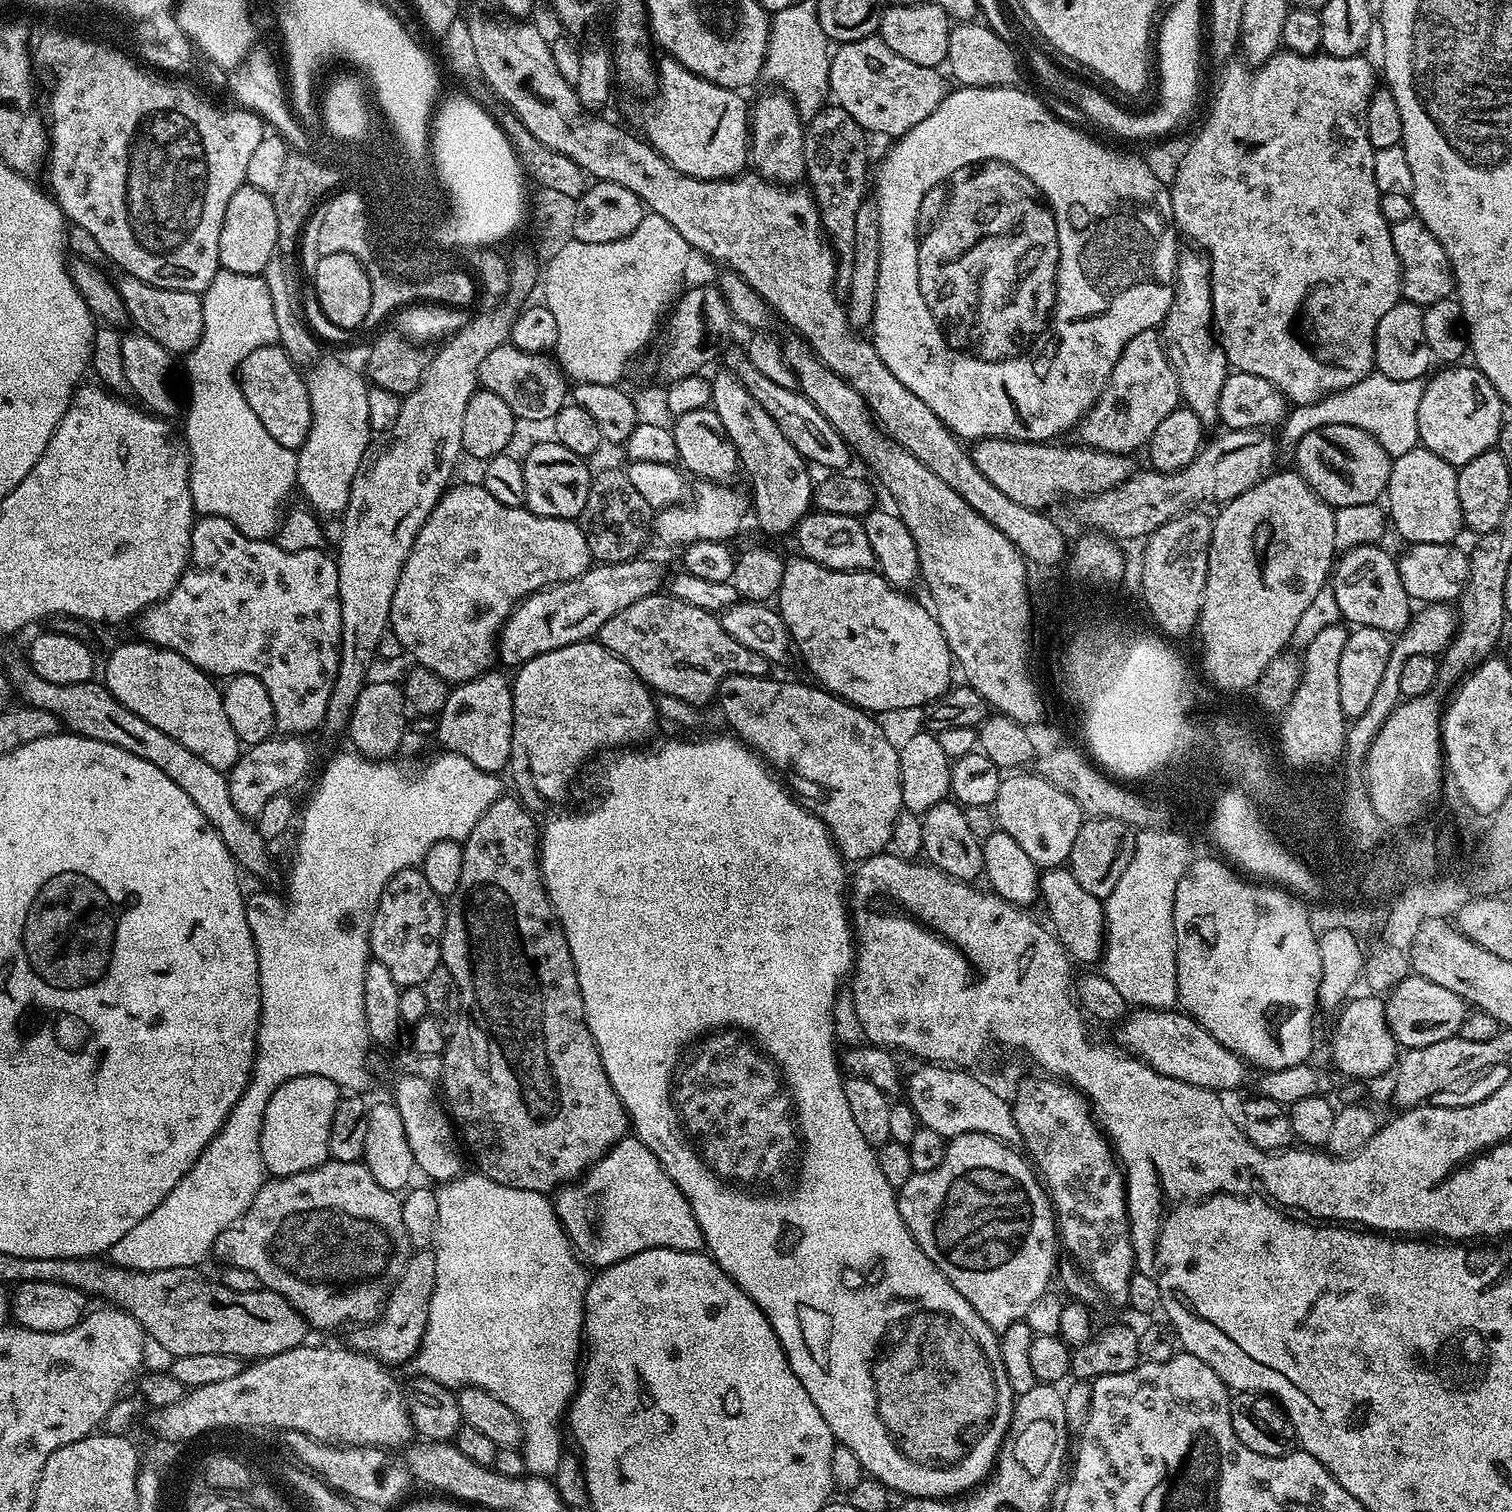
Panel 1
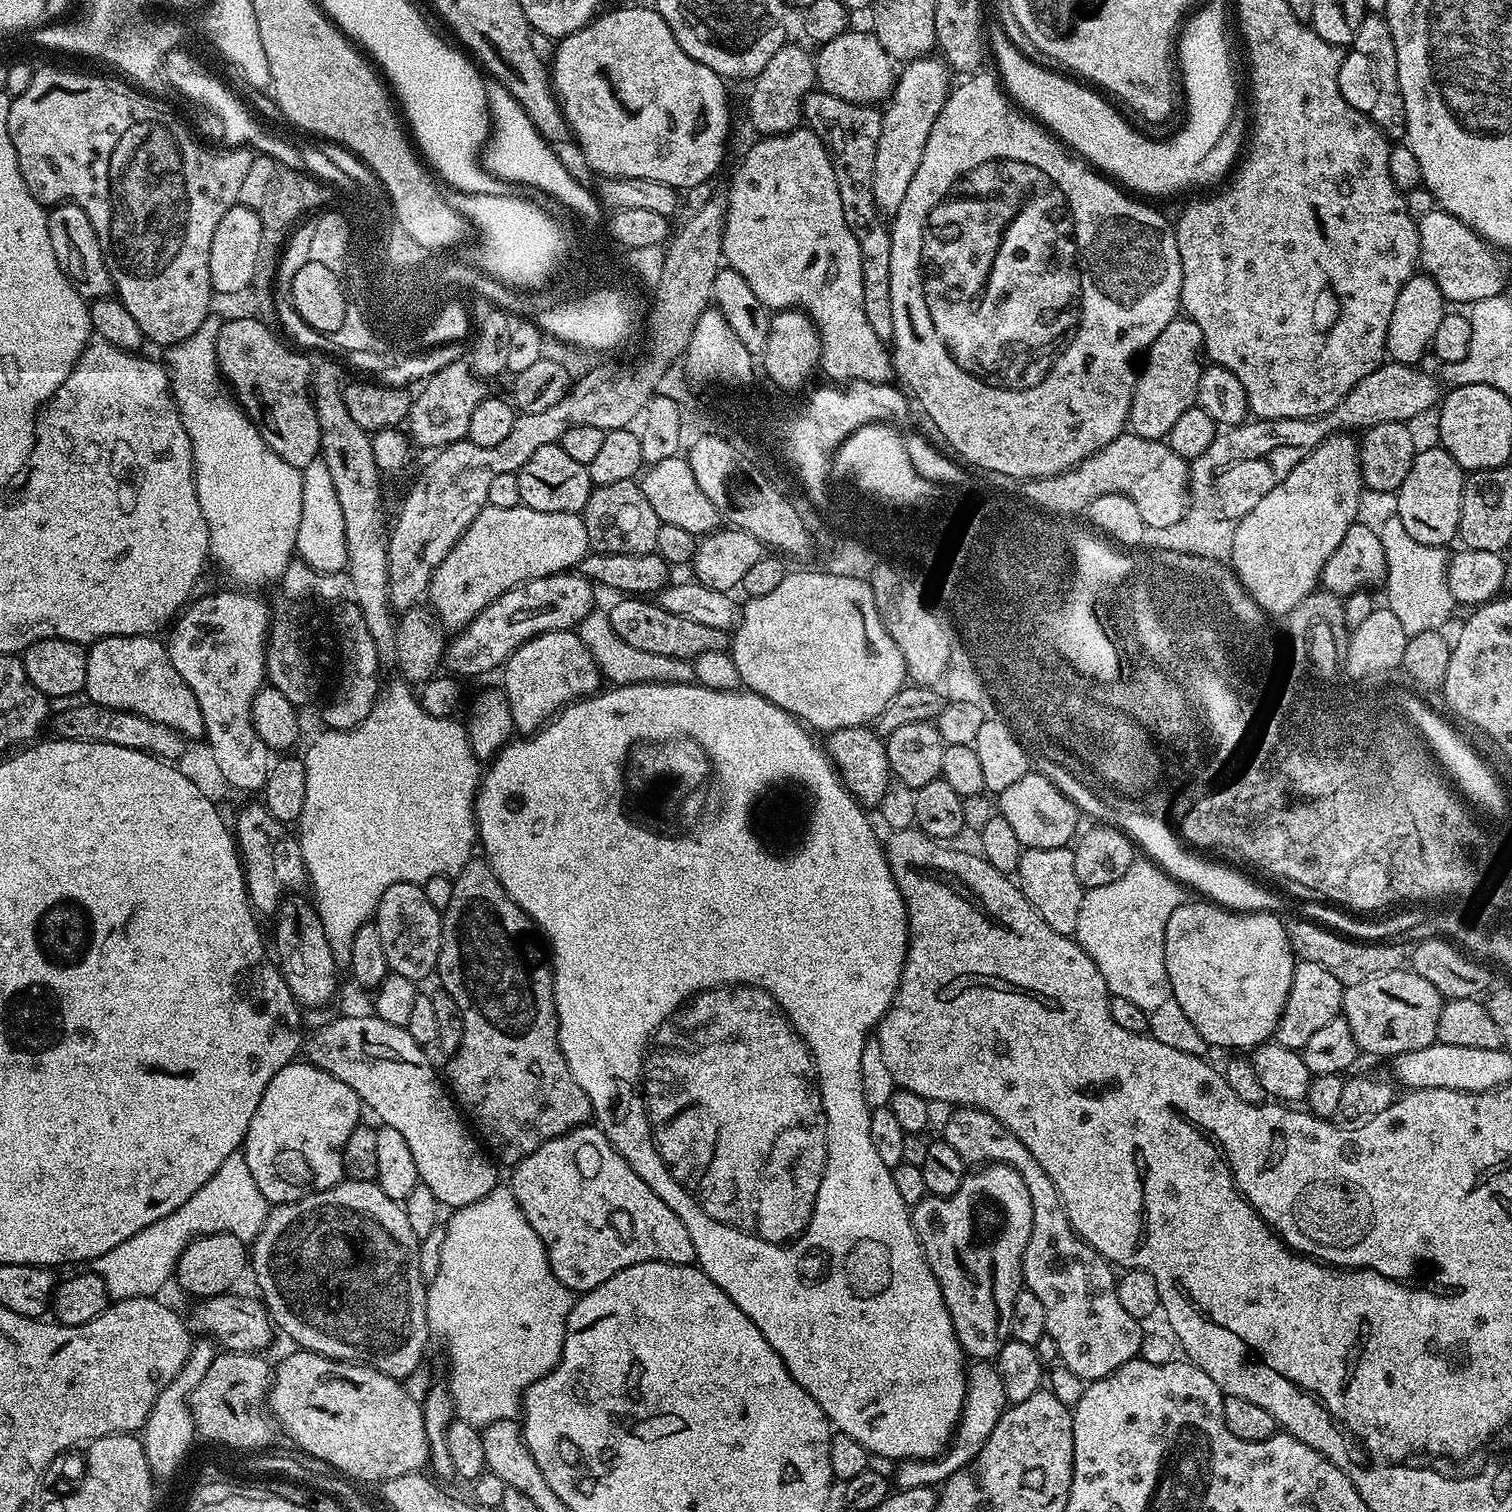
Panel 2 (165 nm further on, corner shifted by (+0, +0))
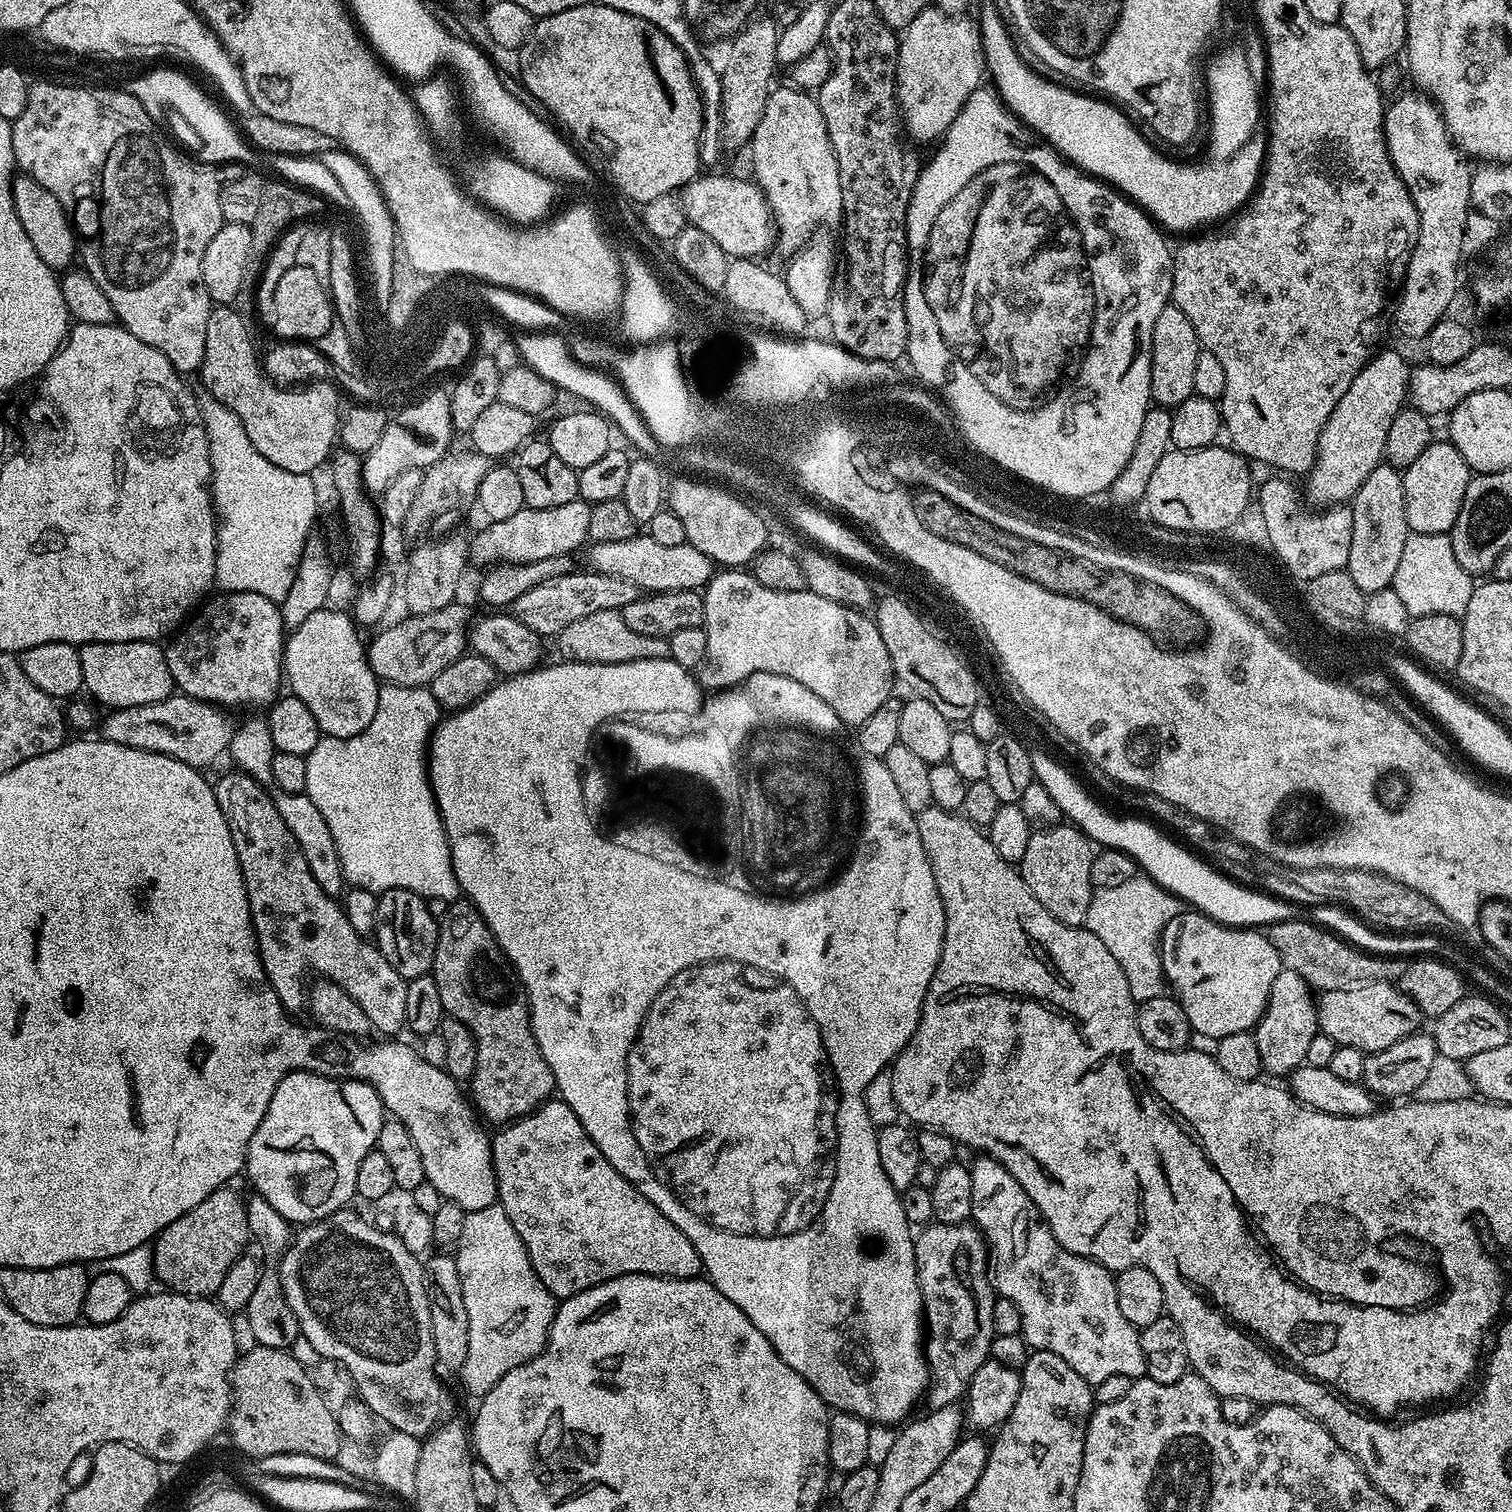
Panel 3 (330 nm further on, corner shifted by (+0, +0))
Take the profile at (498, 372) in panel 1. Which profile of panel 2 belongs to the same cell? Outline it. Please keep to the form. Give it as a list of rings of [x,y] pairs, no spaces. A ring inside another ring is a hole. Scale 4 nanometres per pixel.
[[[464,360],[452,362],[450,366],[446,366],[445,369],[438,370],[437,373],[428,377],[423,385],[425,388],[420,393],[415,393],[412,408],[408,412],[406,432],[411,443],[416,446],[421,444],[424,448],[432,448],[431,450],[439,450],[448,444],[465,439],[470,426],[470,414],[474,414],[478,402],[482,402],[489,395],[490,389],[484,384],[487,383],[472,371]]]

